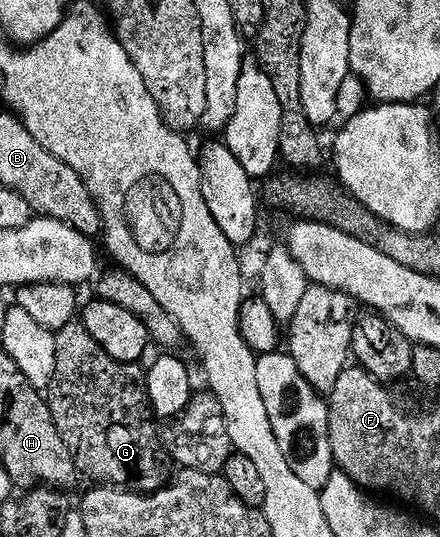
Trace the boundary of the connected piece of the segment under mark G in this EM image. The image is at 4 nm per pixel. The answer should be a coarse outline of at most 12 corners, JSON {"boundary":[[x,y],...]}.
{"boundary":[[83,320],[55,330],[46,400],[92,483],[163,489],[147,372]]}

